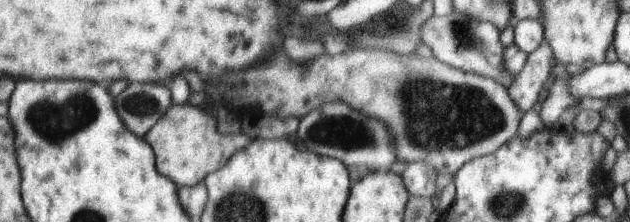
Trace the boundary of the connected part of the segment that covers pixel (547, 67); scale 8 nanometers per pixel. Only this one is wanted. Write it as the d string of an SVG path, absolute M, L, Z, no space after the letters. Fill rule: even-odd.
M546 40L538 49L529 53L528 61L509 87L510 96L522 113L530 111L536 105L540 91L550 76L553 62L554 53Z

